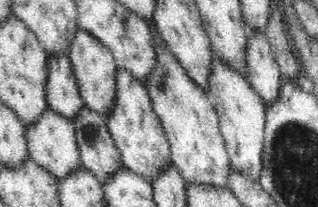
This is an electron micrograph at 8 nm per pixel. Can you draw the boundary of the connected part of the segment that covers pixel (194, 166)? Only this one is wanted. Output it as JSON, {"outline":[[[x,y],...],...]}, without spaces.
{"outline":[[[146,20],[146,23],[152,31],[158,66],[154,66],[154,70],[148,76],[148,83],[144,84],[150,94],[154,111],[170,141],[173,164],[187,183],[229,188],[228,176],[233,167],[227,154],[224,137],[219,130],[219,117],[212,100],[205,89],[194,83],[186,69],[166,48],[158,36],[155,23],[152,20]]]}

